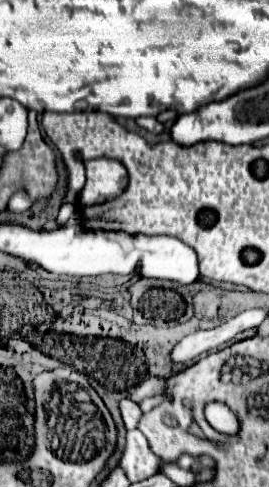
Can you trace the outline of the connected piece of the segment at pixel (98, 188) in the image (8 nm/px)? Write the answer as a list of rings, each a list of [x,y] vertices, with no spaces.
[[[93,159],[87,161],[87,183],[79,195],[81,205],[105,203],[117,195],[127,185],[127,171],[119,161]]]

